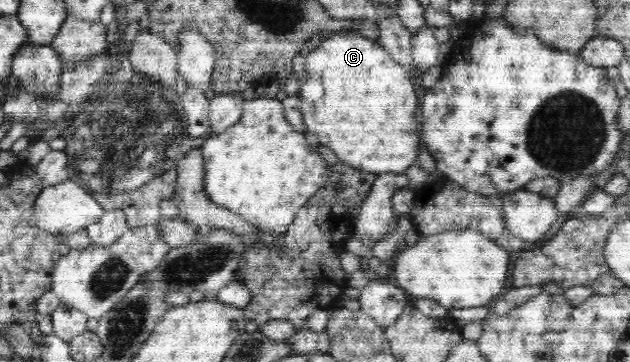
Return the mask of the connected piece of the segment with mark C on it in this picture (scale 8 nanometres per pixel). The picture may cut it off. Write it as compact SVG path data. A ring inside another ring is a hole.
M335 34L323 39L320 45L305 55L305 59L305 70L300 75L303 82L314 75L320 75L326 91L324 101L316 105L300 97L303 123L310 133L318 137L321 145L332 149L344 163L354 163L350 165L354 169L377 175L404 174L414 161L417 163L418 151L420 151L420 141L418 141L420 137L416 123L418 97L408 68L395 62L383 45L357 34Z

